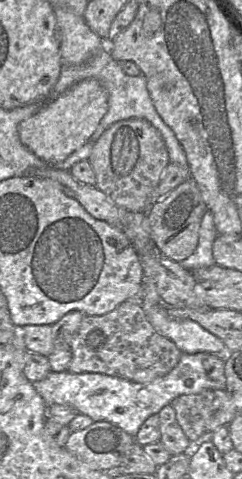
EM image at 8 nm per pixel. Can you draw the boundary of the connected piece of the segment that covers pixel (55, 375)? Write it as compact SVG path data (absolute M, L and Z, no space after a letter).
M182 353L178 364L166 375L149 383L136 383L116 376L101 373L71 373L51 371L44 379L32 382L45 405L67 404L79 413L89 416L94 422L106 421L135 437L144 421L158 414L166 405L181 396L201 394L206 390L225 390L226 380L209 378L203 362L212 353Z

